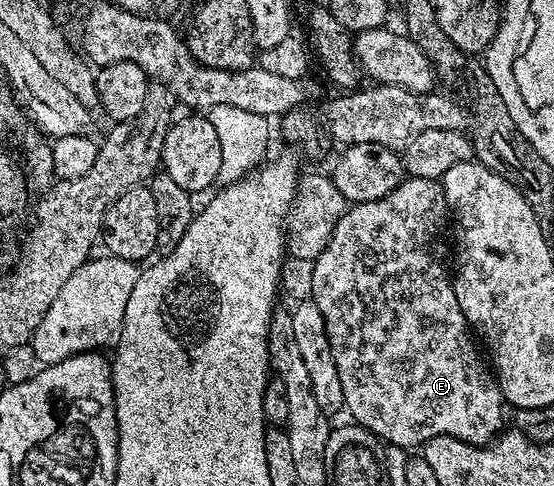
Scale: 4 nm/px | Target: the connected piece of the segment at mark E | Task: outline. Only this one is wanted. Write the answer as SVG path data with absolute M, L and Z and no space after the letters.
M406 177L402 179L398 187L391 189L383 197L379 197L379 201L355 203L345 210L339 217L323 253L319 253L319 257L312 260L311 263L313 276L309 279L310 292L308 291L308 294L313 303L319 305L319 313L323 313L323 321L327 325L331 357L335 357L335 369L339 369L339 381L343 384L344 410L353 414L352 422L354 424L373 432L378 440L386 439L386 444L402 449L420 448L429 439L440 435L450 435L456 439L478 445L488 444L502 430L501 418L504 417L505 411L507 412L507 404L501 395L501 388L497 385L494 372L486 364L485 368L481 364L480 357L477 356L478 344L475 342L471 328L456 301L450 272L445 269L445 247L439 242L445 217L447 218L447 208L440 182L435 179Z

